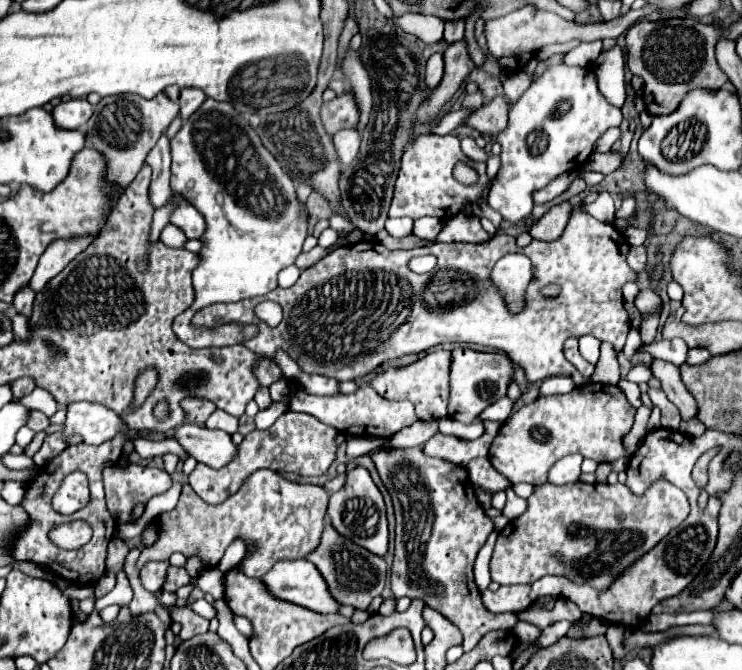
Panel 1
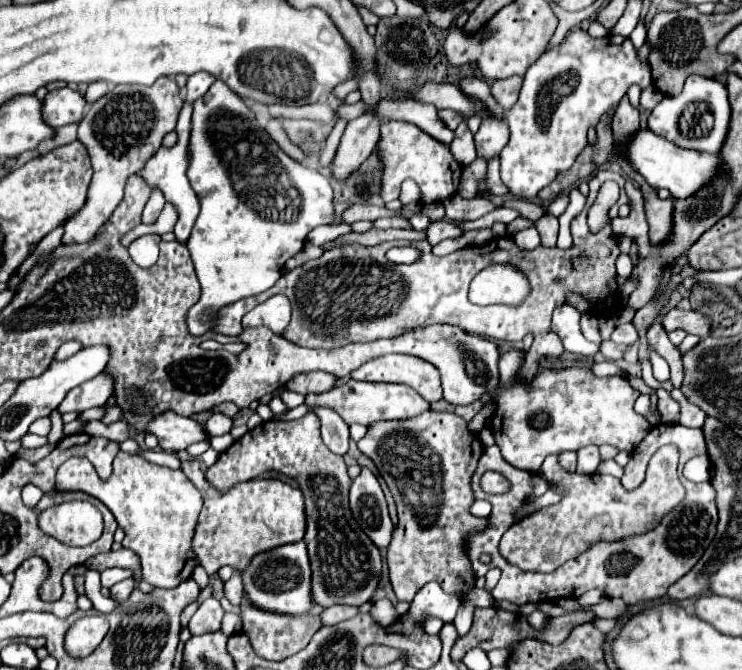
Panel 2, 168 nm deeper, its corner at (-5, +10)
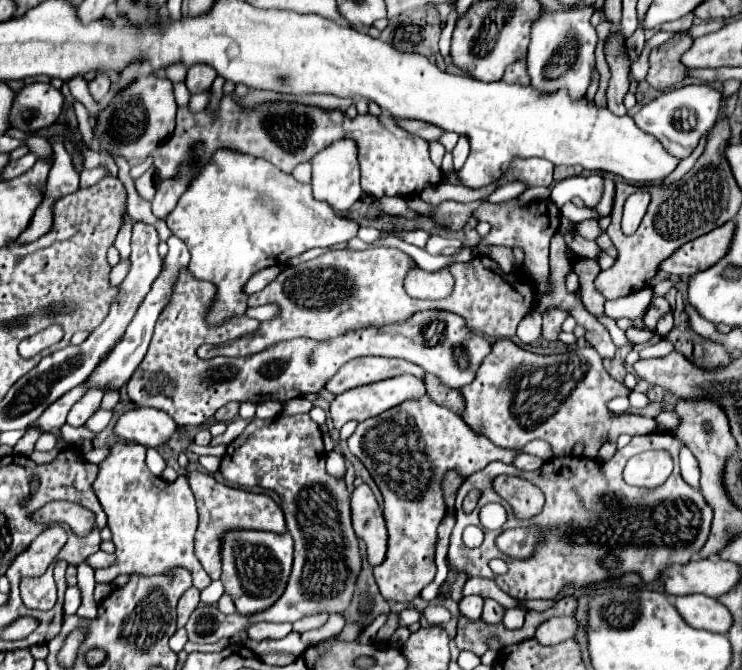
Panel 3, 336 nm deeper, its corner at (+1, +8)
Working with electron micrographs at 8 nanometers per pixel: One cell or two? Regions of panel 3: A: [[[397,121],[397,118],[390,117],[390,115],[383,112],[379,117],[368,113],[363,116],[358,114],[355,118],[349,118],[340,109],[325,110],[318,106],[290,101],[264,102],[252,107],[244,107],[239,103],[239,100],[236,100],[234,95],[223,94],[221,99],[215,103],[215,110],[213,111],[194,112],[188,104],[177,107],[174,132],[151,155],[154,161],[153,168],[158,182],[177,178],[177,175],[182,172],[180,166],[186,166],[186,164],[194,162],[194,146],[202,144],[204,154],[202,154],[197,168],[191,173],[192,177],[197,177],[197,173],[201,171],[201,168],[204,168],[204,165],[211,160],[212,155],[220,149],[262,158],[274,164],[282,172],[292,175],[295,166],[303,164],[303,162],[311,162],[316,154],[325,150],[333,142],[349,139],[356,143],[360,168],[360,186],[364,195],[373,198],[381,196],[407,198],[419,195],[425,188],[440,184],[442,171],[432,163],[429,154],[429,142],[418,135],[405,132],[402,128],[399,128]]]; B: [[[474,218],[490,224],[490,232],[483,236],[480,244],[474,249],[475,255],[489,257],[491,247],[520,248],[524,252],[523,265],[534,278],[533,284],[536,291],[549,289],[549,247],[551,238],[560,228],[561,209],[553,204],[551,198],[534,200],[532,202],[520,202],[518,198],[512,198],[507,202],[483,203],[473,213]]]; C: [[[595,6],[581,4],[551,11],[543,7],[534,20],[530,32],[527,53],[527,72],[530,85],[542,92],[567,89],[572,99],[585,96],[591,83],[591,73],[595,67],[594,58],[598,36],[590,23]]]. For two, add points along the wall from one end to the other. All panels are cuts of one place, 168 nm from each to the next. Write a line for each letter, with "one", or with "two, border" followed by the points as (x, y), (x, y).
A: one
B: one
C: one

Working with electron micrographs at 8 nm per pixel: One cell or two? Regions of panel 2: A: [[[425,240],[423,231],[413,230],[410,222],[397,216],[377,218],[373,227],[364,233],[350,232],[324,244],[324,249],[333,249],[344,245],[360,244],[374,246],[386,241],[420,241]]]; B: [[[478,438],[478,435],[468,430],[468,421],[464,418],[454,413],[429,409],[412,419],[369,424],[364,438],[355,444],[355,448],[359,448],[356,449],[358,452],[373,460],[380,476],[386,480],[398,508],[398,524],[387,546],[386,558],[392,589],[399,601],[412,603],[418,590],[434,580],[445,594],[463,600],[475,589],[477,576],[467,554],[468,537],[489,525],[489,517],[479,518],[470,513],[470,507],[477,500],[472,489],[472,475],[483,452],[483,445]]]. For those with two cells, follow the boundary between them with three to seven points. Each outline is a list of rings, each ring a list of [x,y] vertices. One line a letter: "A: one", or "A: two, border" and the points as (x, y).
A: two, border (373, 227), (376, 229), (386, 229), (389, 227), (412, 229)
B: one

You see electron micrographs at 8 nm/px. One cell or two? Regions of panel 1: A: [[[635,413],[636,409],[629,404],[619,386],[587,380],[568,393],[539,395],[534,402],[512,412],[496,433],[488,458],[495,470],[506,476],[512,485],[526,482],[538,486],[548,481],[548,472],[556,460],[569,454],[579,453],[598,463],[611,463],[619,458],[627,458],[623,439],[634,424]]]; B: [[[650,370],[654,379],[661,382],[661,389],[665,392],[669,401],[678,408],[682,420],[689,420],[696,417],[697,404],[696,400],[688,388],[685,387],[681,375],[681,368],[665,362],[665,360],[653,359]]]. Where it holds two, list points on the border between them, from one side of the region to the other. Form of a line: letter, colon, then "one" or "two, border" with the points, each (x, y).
A: one
B: one

